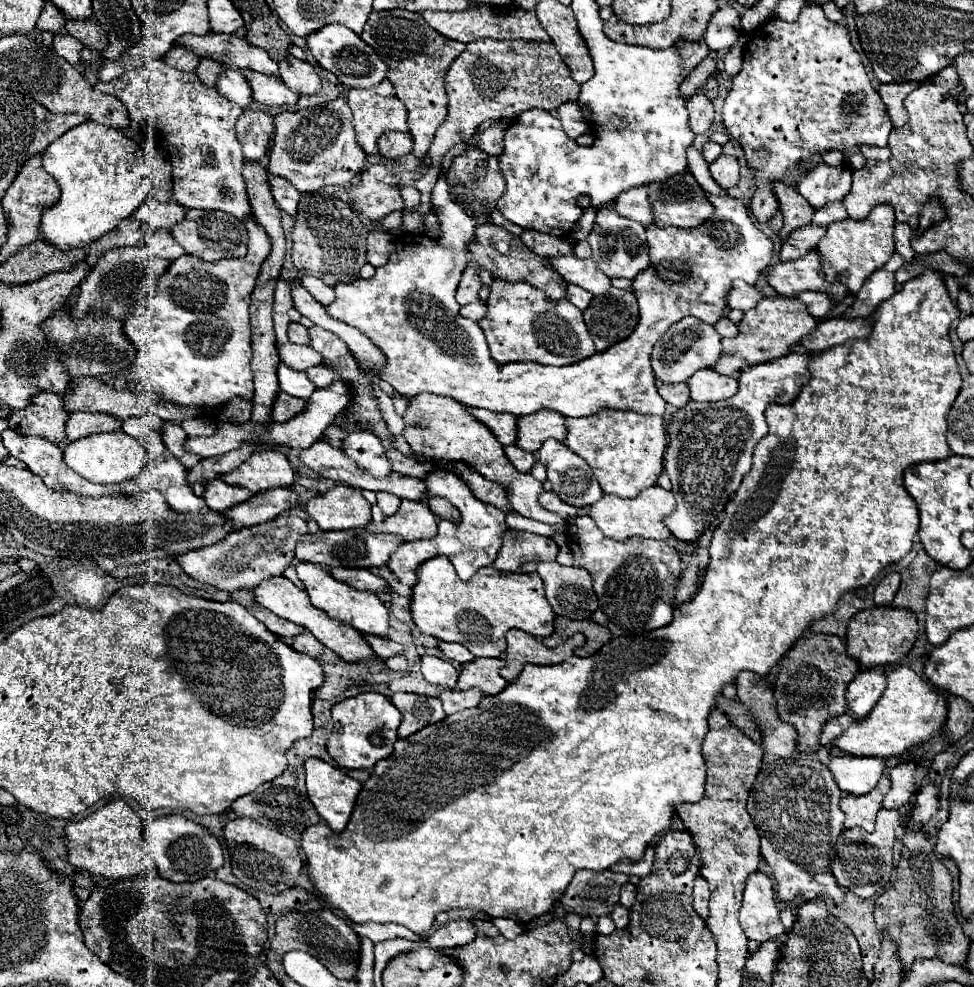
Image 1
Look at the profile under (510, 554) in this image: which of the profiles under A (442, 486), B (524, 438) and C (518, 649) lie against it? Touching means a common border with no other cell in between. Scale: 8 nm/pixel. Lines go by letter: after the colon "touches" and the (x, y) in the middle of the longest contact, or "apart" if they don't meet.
A: touches (500, 546)
B: apart
C: apart

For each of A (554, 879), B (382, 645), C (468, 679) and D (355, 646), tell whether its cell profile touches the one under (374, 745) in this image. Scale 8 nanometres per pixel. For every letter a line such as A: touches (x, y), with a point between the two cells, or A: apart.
A: touches (387, 755)
B: apart
C: apart
D: apart

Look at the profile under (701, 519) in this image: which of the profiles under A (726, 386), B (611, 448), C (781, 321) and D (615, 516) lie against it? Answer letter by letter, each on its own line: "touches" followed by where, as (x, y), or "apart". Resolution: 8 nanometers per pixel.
A: touches (721, 399)
B: touches (663, 457)
C: touches (761, 363)
D: touches (671, 512)

